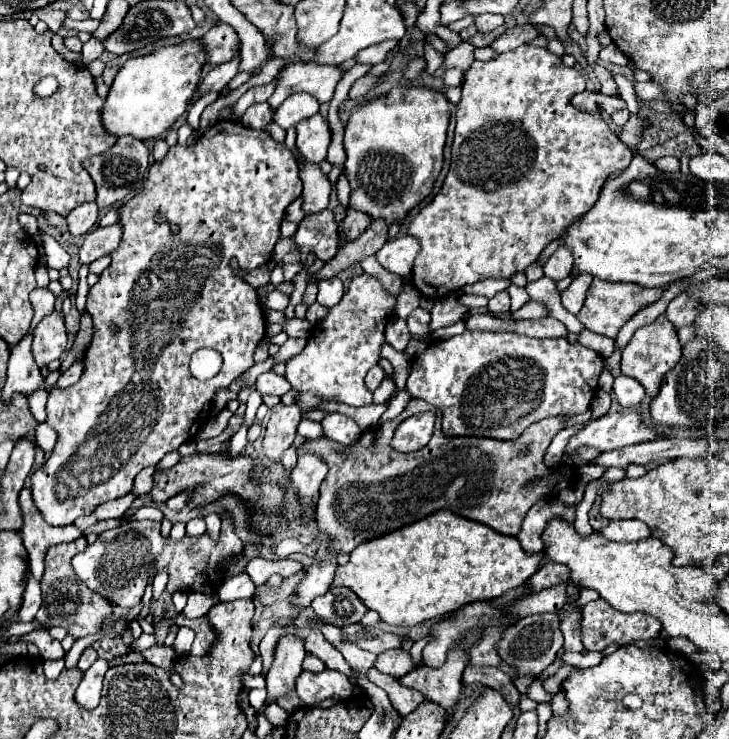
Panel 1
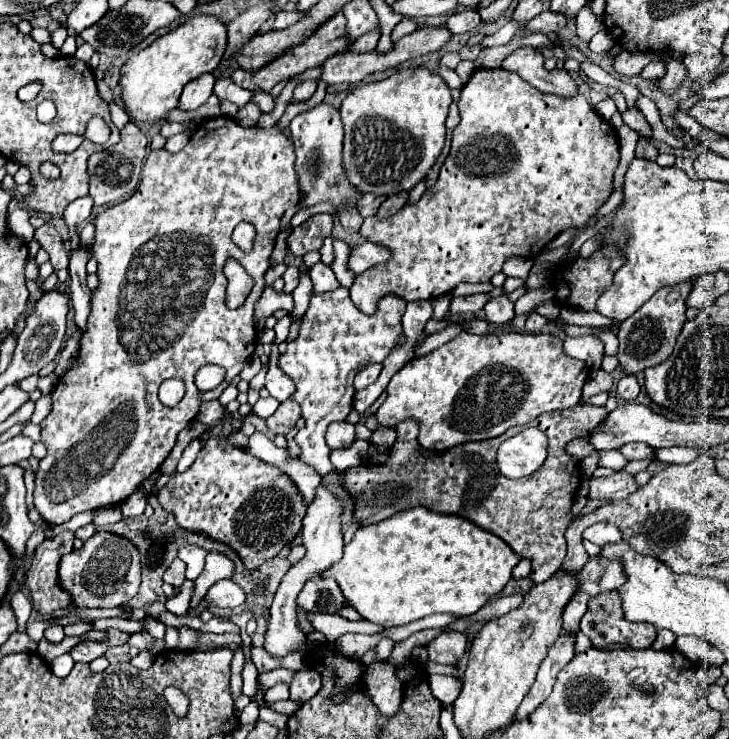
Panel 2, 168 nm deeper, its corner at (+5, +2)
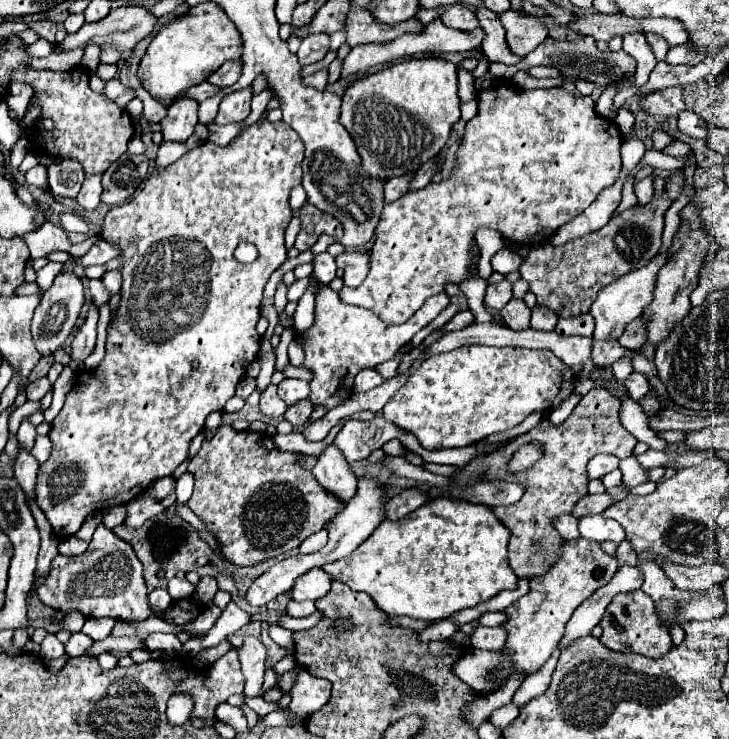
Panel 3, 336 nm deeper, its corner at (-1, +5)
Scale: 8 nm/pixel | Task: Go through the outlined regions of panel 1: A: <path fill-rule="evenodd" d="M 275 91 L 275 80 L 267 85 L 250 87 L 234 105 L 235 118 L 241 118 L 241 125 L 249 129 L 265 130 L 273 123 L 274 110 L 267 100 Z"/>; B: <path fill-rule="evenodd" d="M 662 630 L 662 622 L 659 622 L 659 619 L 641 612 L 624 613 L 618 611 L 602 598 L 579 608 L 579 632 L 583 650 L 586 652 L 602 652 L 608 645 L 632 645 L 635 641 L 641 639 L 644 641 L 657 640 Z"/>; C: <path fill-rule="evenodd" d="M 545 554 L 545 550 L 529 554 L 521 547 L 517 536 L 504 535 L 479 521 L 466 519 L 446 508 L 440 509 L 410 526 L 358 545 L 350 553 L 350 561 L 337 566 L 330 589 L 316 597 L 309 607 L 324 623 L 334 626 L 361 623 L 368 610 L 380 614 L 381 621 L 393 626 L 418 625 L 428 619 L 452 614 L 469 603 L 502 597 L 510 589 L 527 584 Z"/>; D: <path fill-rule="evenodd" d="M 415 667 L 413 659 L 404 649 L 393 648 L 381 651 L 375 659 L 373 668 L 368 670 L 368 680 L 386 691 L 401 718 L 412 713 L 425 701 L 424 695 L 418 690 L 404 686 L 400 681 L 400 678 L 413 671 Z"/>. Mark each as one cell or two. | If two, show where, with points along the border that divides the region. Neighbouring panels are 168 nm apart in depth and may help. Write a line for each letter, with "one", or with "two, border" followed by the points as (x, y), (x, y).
A: two, border (266, 102), (254, 102), (241, 117)
B: one
C: two, border (332, 585), (343, 585), (350, 588), (369, 609)
D: two, border (373, 668), (386, 674), (399, 678)

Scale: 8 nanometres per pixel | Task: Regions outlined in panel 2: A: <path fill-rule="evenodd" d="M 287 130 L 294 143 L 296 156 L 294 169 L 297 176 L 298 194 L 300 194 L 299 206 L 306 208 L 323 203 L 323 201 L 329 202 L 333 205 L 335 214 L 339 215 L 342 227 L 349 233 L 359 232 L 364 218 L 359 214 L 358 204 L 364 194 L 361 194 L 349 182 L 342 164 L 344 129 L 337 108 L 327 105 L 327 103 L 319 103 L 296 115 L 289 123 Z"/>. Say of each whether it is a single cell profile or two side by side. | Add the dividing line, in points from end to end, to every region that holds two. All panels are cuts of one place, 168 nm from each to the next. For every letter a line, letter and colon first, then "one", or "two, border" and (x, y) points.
A: one

